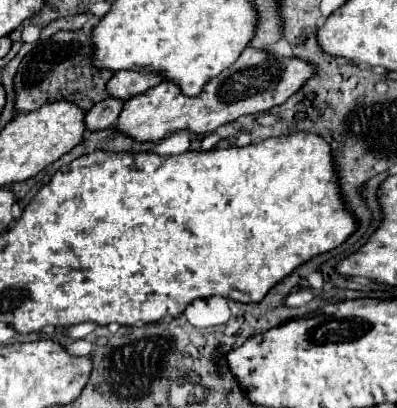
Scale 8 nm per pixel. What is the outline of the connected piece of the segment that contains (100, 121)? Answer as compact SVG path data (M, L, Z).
M112 97L96 103L90 111L86 111L84 125L88 127L88 131L100 131L100 129L112 127L122 111L122 105L124 105L122 101L112 99Z

